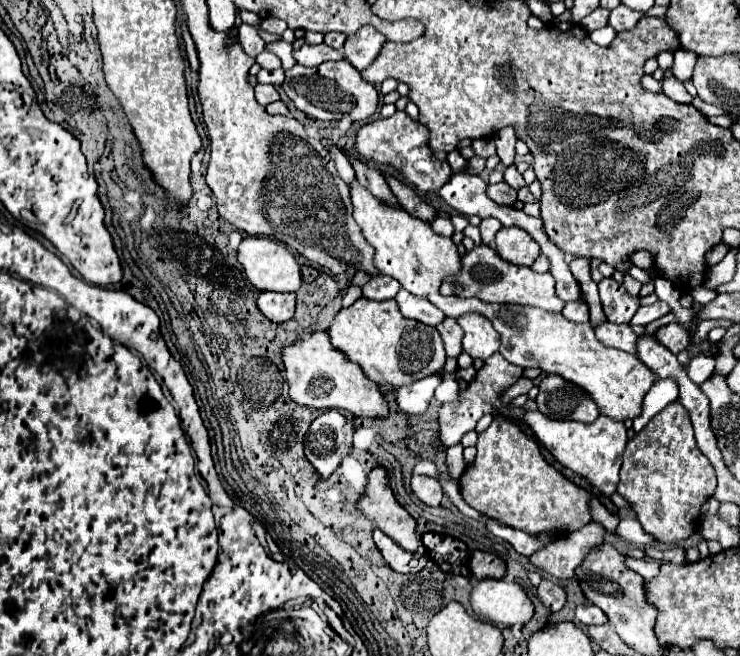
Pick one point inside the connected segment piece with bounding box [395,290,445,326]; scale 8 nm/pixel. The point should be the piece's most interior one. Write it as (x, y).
(421, 309)

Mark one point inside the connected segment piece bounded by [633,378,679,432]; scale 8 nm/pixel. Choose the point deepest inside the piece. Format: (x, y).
(663, 392)

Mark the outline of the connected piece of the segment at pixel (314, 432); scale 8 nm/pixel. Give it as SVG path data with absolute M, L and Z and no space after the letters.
M327 410L317 416L305 436L305 456L327 478L341 464L343 456L349 454L353 444L353 424L347 422L337 410Z

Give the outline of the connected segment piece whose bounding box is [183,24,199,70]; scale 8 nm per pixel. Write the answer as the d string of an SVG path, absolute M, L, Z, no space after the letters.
M183 24L183 40L185 40L185 52L187 52L187 60L189 60L189 66L191 70L197 70L199 68L199 58L197 58L197 50L195 50L195 44L191 40L191 34L187 30L187 26Z

